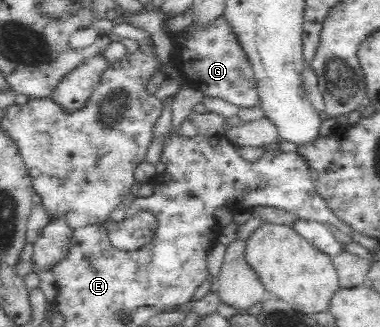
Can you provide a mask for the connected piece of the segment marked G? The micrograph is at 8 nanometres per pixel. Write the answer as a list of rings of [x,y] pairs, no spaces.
[[[223,16],[202,32],[191,25],[186,29],[186,38],[182,42],[173,41],[170,63],[182,72],[182,77],[192,89],[204,96],[223,99],[238,108],[250,108],[260,103],[257,83],[248,57],[234,38]]]

